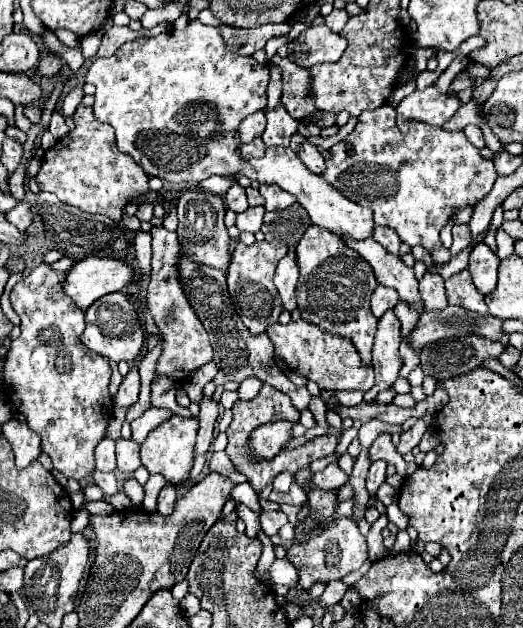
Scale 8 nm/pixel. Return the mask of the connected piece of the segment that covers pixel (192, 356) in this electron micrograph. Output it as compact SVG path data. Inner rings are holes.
M154 226L152 234L152 276L146 294L146 308L154 318L160 338L162 338L162 354L156 362L154 376L168 376L174 382L184 382L192 372L202 368L212 360L212 346L208 340L208 332L192 310L188 298L184 296L184 288L180 284L180 246L176 232L168 232L164 226Z

